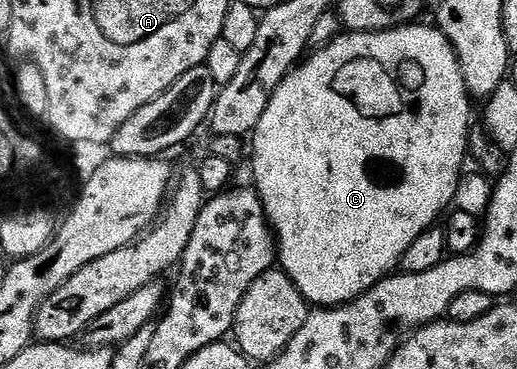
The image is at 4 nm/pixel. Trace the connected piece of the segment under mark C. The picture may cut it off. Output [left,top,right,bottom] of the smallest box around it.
[251,21,471,309]

